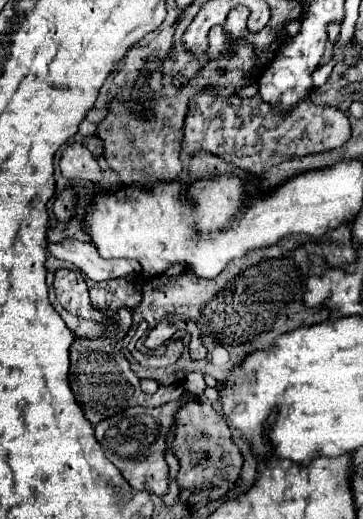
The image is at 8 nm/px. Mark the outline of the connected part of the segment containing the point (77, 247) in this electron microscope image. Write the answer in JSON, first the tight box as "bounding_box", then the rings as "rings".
{"bounding_box":[48,239,140,281],"rings":[[[62,239],[60,243],[48,243],[48,251],[52,257],[68,261],[84,271],[92,281],[108,281],[116,277],[124,277],[128,273],[138,273],[140,263],[134,259],[102,259],[98,251],[94,251],[92,243],[82,243],[74,239]]]}

